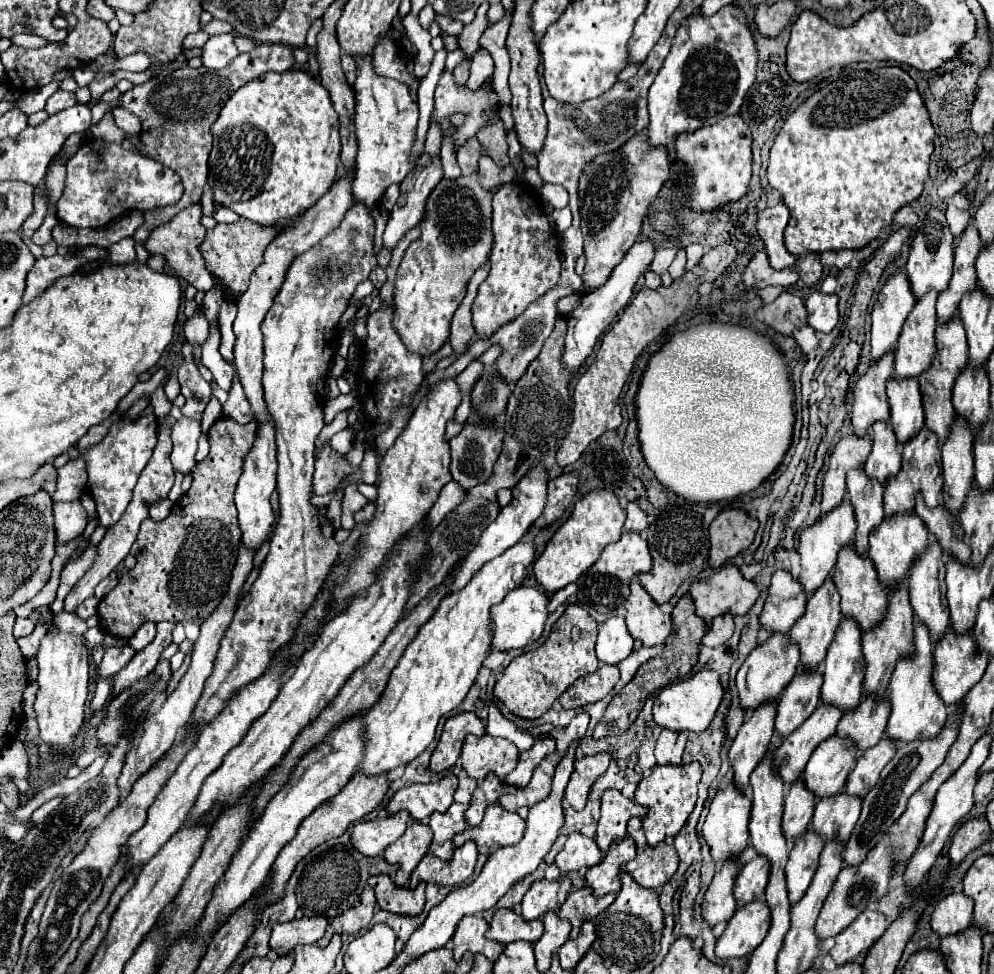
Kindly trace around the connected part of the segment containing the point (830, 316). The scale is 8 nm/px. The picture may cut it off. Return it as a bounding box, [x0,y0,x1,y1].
[805,292,839,332]

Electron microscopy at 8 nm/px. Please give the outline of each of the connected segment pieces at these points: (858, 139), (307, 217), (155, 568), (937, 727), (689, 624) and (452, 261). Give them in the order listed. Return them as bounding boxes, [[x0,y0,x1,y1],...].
[[767,66,935,256],[233,172,355,422],[99,418,255,642],[887,622,949,744],[593,596,707,738],[393,170,495,356]]

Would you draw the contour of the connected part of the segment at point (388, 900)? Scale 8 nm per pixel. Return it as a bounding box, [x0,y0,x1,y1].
[369,874,425,916]

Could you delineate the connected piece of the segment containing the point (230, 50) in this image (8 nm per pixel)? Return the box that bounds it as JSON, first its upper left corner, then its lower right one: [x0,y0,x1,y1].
[203,34,239,70]

